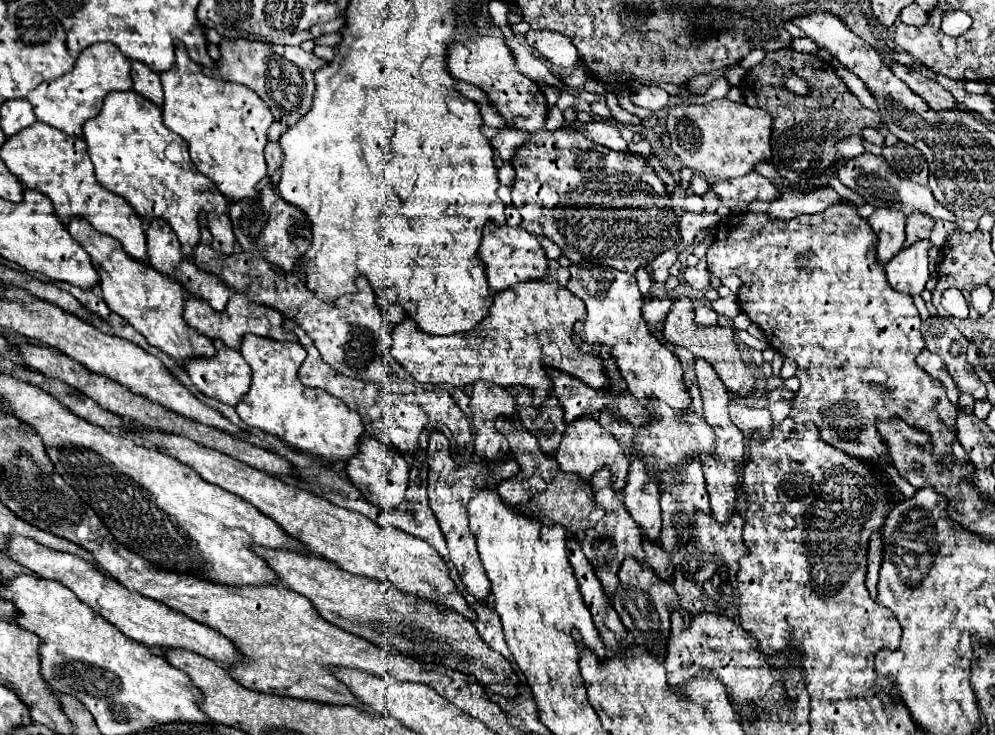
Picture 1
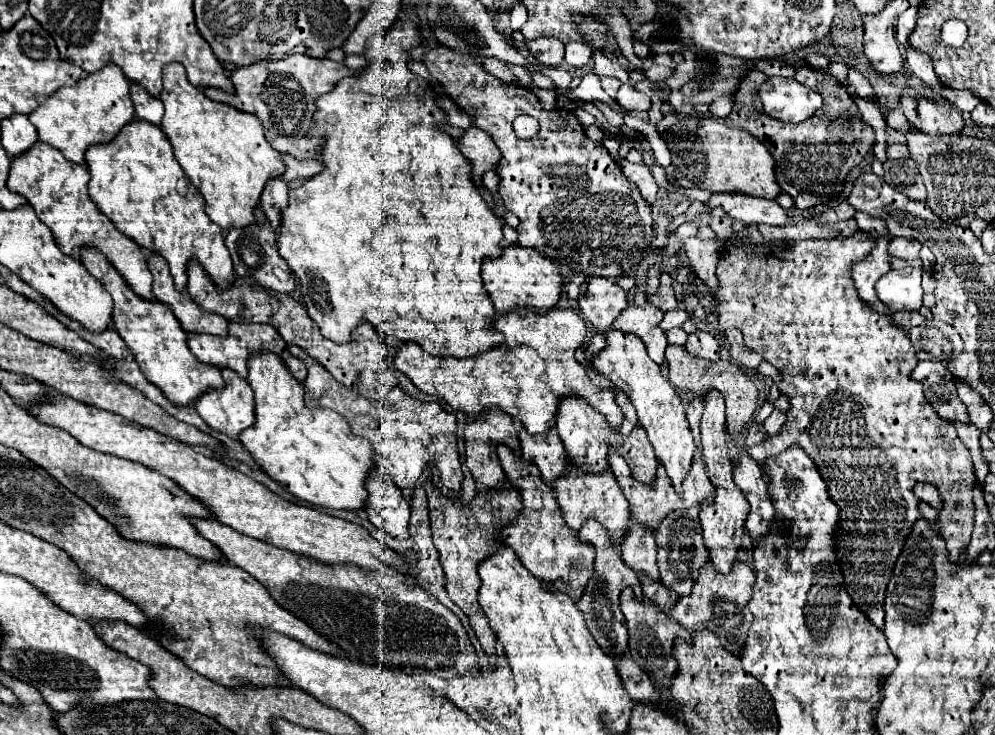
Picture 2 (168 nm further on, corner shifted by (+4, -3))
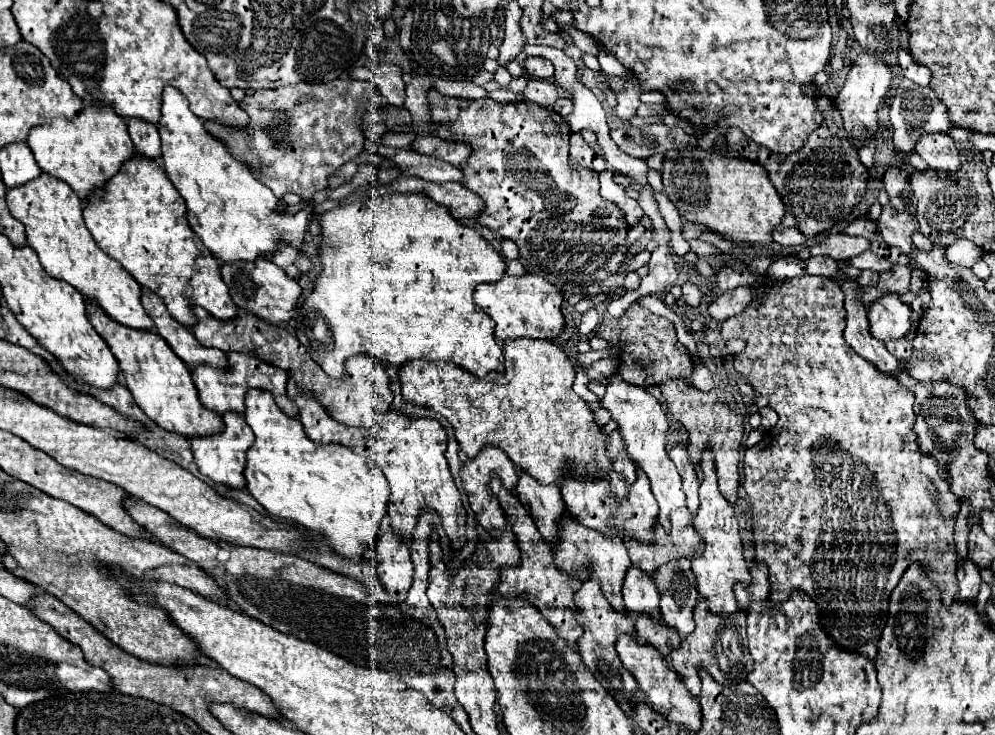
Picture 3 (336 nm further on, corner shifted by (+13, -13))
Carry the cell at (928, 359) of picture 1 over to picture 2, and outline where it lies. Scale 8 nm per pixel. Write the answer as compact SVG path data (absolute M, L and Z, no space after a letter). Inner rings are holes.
M921 361L915 367L913 377L923 385L927 401L935 407L941 419L947 419L951 423L969 423L967 407L961 403L957 395L955 381L941 363Z

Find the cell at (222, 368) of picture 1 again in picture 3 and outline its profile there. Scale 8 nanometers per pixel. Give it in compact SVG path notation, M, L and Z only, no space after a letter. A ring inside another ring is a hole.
M228 411L222 415L224 421L224 431L210 435L210 437L190 437L190 445L192 445L192 453L194 453L194 461L200 469L200 473L204 473L206 477L210 477L216 483L224 483L230 487L244 487L244 465L246 465L246 449L250 449L250 445L254 443L254 433L250 429L250 425L244 419L244 413L238 411Z

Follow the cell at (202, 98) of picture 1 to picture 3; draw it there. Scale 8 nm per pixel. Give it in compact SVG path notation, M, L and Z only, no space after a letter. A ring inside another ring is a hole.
M172 85L164 87L162 93L162 117L158 123L160 139L162 139L162 165L168 175L168 179L174 183L178 193L186 201L188 209L188 223L194 229L194 233L202 239L202 243L224 263L232 263L238 259L254 261L258 255L270 255L276 251L278 241L286 241L300 249L306 225L308 225L308 209L302 209L294 215L276 215L276 203L278 199L274 193L260 183L252 169L244 165L242 161L236 161L236 157L226 149L226 143L222 143L218 137L210 137L210 133L204 129L204 123L200 117L196 117L188 109L186 97Z

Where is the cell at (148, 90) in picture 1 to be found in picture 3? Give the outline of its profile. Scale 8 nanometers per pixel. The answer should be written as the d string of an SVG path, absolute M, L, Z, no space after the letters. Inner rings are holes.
M128 117L126 125L134 141L134 147L140 155L146 155L150 159L160 157L160 137L158 137L158 127L154 123L146 123L138 117Z

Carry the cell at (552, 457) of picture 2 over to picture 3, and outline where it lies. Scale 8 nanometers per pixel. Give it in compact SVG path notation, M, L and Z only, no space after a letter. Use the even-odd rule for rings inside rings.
M520 471L516 493L518 493L518 497L522 497L522 503L532 513L532 517L534 517L540 533L546 537L546 541L554 541L558 519L566 511L562 495L560 495L560 487L556 483L542 485L532 475Z

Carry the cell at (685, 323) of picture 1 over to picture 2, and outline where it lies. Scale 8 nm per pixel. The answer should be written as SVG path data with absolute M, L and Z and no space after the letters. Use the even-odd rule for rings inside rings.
M669 345L665 351L667 357L667 367L669 367L669 383L679 391L679 393L691 393L705 397L709 391L719 391L725 399L727 407L727 431L733 437L739 437L743 427L751 421L755 409L757 409L757 387L755 383L747 377L747 373L729 361L705 361L705 359L695 359L691 357L685 347L675 347Z

